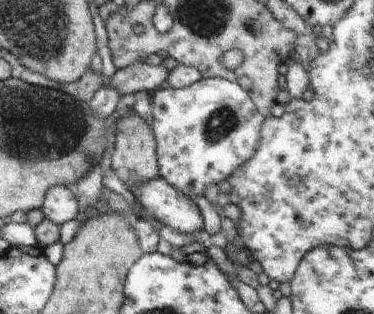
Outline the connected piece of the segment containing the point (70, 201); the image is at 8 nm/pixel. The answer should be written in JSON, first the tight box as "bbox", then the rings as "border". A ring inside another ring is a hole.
{"bbox":[41,185,79,227],"border":[[[63,185],[52,186],[47,191],[41,209],[45,218],[54,222],[58,227],[67,221],[76,219],[79,213],[78,200],[70,187],[64,187]]]}

